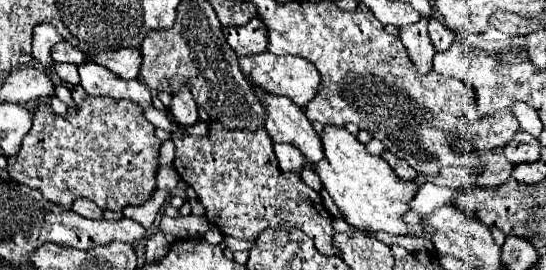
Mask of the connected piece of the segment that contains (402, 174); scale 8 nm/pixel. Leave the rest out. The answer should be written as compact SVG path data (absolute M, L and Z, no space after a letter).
M385 151L381 157L385 159L385 163L387 163L387 165L391 165L391 169L397 173L397 177L399 177L401 181L413 181L413 179L417 177L417 173L415 173L415 171L413 171L405 161L395 159L395 157L393 157L393 153Z

